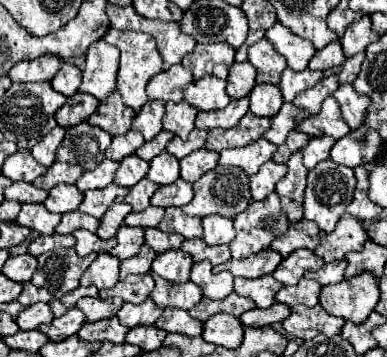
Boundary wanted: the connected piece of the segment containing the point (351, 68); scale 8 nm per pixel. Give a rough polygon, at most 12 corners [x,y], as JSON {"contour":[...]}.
{"contour":[[364,53],[348,57],[344,65],[328,69],[340,83],[354,83]]}

